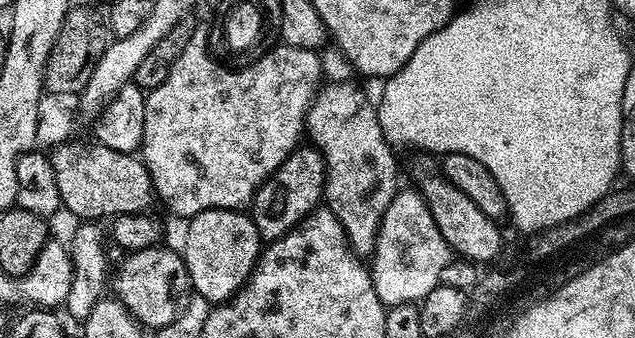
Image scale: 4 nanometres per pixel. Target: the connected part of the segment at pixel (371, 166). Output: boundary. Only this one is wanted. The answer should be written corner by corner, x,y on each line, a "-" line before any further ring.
335,81
324,85
314,96
305,115
305,135
314,150
321,154
325,163
324,204
335,213
345,229
349,244
361,257
370,256
377,243
377,229
381,217
399,190
397,184
397,161
392,144
386,142
379,125
376,104
369,101
363,90
349,81

